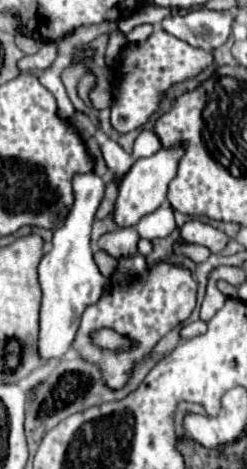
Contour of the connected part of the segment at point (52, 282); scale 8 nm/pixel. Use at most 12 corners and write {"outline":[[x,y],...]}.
{"outline":[[74,177],[74,207],[38,265],[38,355],[60,359],[106,289],[90,229],[104,195]]}

